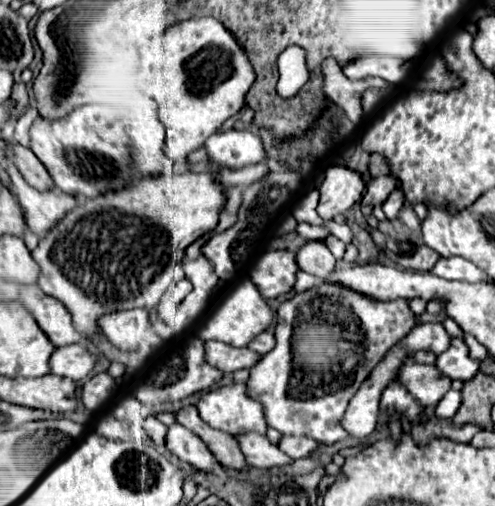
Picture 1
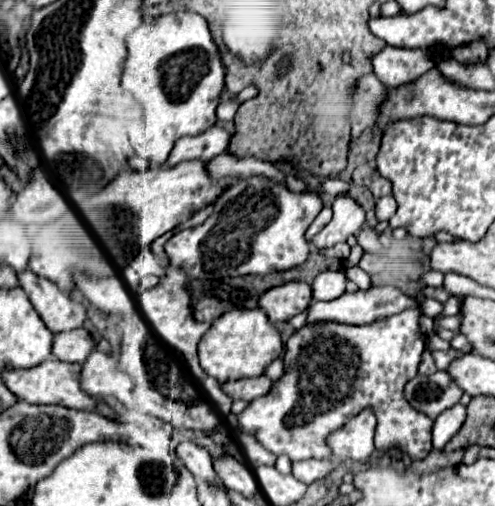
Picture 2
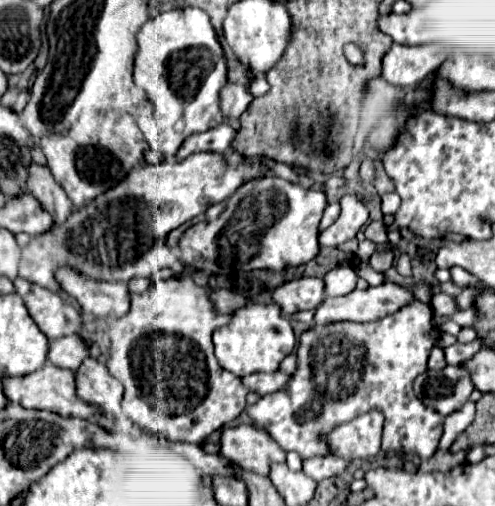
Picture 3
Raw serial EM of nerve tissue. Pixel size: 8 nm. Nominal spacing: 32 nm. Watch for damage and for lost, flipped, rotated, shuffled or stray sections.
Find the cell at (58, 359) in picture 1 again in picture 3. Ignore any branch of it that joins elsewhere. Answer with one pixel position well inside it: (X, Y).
(69, 353)

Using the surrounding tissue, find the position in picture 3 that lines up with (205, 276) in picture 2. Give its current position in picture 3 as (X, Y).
(219, 268)

